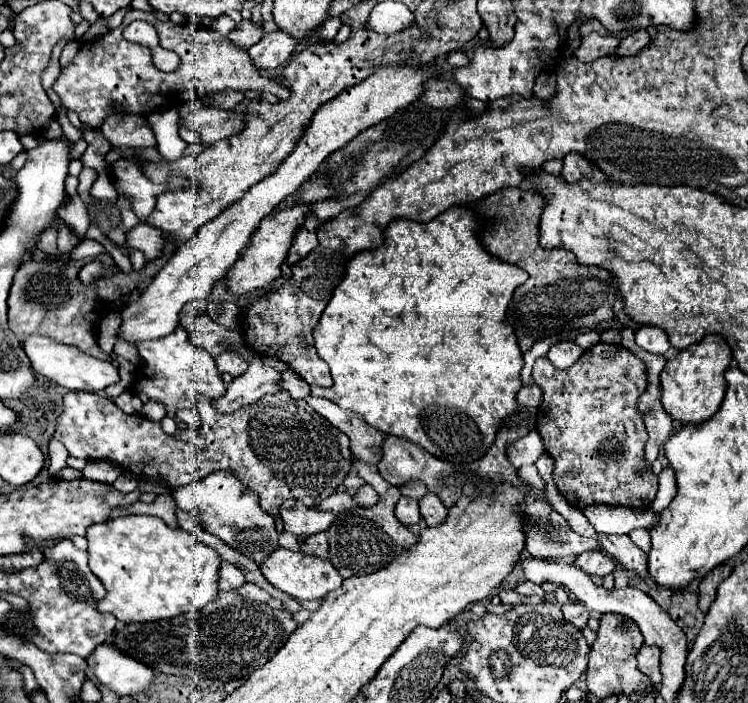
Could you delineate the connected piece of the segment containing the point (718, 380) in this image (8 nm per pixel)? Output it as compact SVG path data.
M707 335L699 345L679 351L667 361L661 375L663 409L683 425L699 425L711 419L725 395L725 371L731 365L731 349L719 335Z

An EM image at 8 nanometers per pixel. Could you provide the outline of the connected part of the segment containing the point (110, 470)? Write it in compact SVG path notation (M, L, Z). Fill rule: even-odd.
M91 460L82 471L83 478L112 484L122 473L122 468L106 460Z

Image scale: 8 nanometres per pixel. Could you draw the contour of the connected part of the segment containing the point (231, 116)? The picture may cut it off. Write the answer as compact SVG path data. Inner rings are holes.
M203 106L189 115L181 117L181 127L189 127L197 131L203 139L203 145L213 145L215 141L227 139L243 129L243 113L241 111L223 111L213 106Z

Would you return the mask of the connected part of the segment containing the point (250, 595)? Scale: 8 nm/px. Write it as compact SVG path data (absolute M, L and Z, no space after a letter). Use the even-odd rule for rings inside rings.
M245 583L243 587L239 587L239 593L251 601L261 601L261 603L267 603L271 599L271 595L255 583Z

